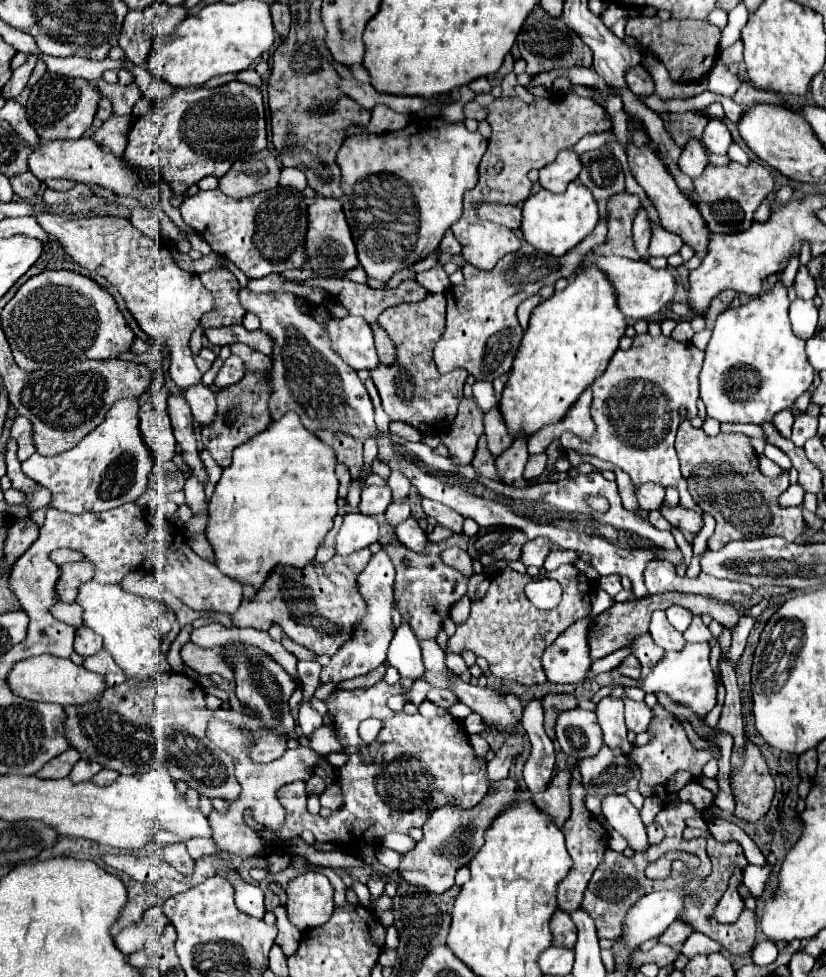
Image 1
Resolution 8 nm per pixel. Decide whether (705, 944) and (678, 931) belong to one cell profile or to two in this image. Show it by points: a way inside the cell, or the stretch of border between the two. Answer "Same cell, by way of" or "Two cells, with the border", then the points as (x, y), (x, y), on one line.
Two cells, with the border (681, 952), (684, 943), (695, 932)

